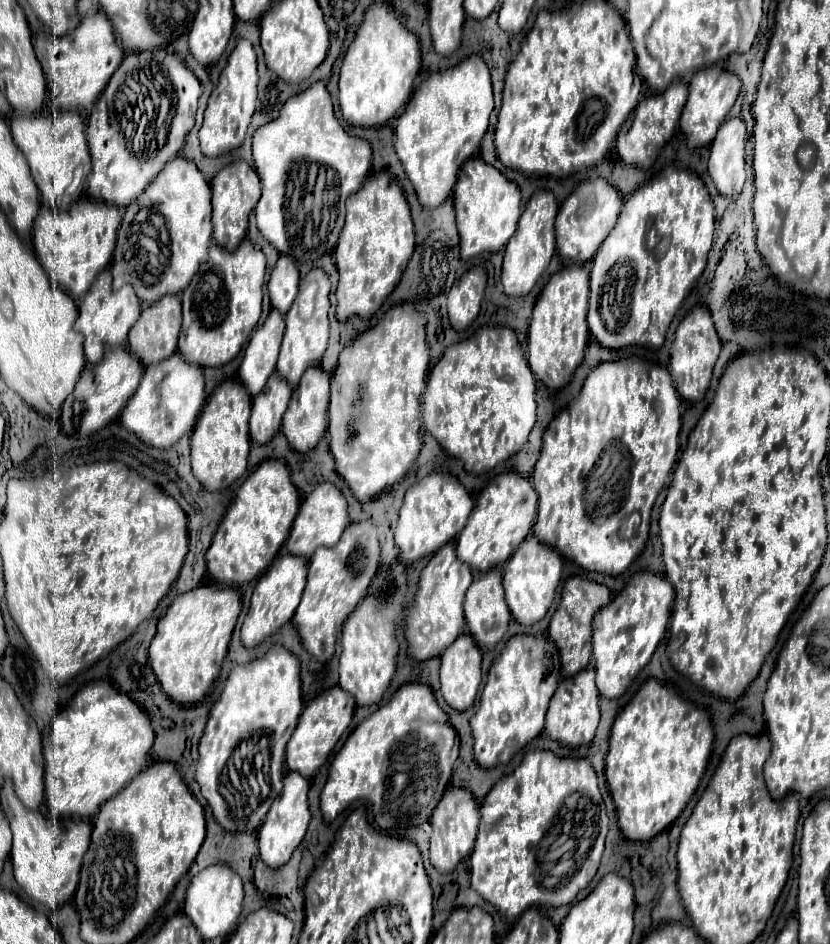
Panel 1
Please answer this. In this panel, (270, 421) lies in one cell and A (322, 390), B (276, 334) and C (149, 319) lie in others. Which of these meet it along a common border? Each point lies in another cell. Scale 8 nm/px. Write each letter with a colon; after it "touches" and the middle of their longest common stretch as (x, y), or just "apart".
A: touches (286, 408)
B: touches (264, 385)
C: apart

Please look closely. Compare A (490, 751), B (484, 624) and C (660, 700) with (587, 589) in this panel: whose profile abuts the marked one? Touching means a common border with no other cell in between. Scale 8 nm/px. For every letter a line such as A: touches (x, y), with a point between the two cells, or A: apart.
A: touches (559, 653)
B: apart
C: apart

